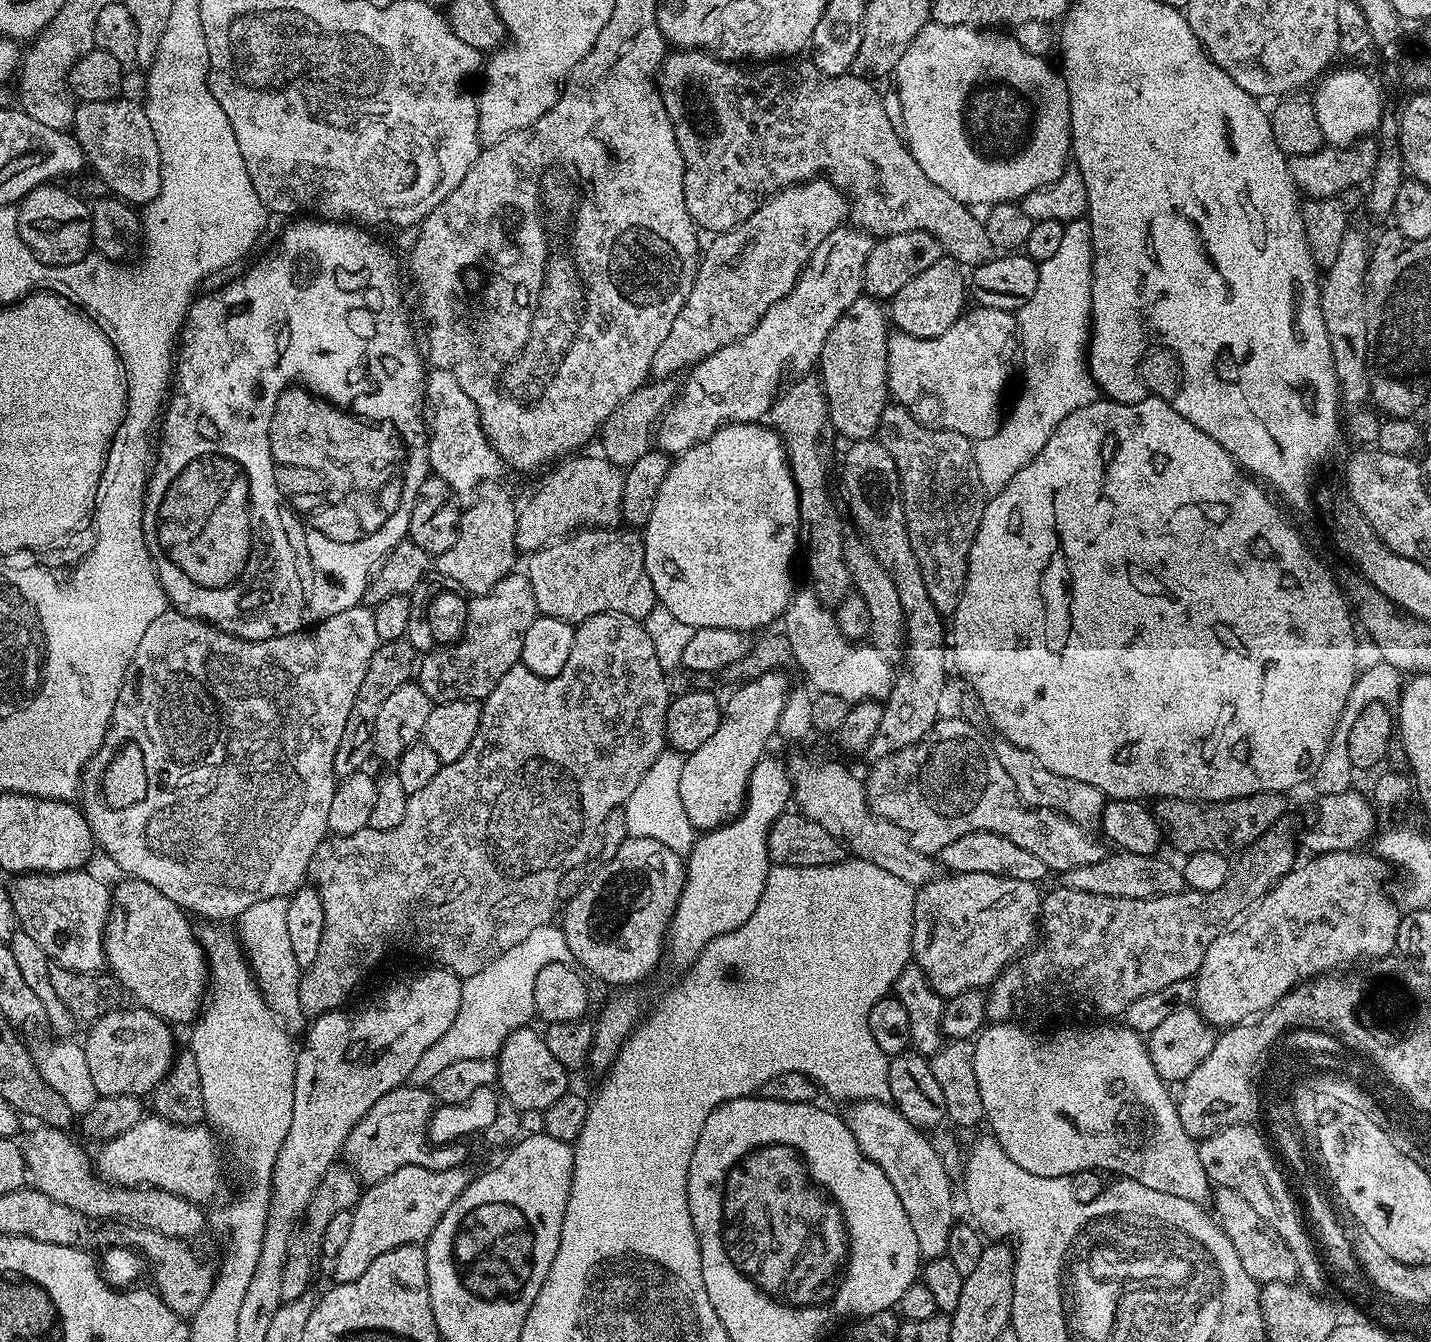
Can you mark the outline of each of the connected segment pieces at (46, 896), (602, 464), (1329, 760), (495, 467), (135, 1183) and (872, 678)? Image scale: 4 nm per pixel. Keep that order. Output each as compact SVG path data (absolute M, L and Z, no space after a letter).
M88 870L74 872L25 872L17 875L10 884L16 923L55 963L63 968L79 972L98 972L105 967L104 959L104 927L108 921L108 911L112 905L112 893L109 885L104 885Z
M576 454L557 463L551 469L553 472L541 482L540 489L525 504L522 504L516 518L516 547L521 553L534 553L539 548L544 548L547 544L554 544L579 529L589 526L607 528L615 525L617 523L615 520L621 519L620 503L624 489L624 472L617 464L611 464L602 454L595 454L596 456L580 455L584 454Z
M1378 660L1368 669L1361 671L1356 677L1354 686L1351 687L1350 695L1346 700L1339 722L1336 723L1334 734L1331 735L1331 742L1327 744L1326 754L1322 758L1319 766L1313 769L1314 788L1316 794L1329 796L1330 794L1340 794L1349 791L1352 787L1352 775L1354 769L1350 762L1349 738L1351 727L1354 726L1355 719L1362 714L1364 706L1380 701L1388 707L1395 707L1399 703L1403 692L1404 676L1400 669L1391 666L1390 663Z
M436 366L427 373L424 381L424 390L426 393L426 404L430 409L430 435L428 437L428 466L431 475L442 478L450 486L450 490L456 496L461 505L467 506L472 503L476 489L485 482L492 482L497 479L496 476L502 468L500 455L493 450L488 436L484 432L484 427L480 421L478 410L474 402L470 402L470 396L462 386L458 386L458 378L450 370Z
M148 1114L140 1119L138 1126L130 1126L126 1134L118 1134L113 1140L107 1141L104 1148L94 1156L94 1167L105 1181L122 1184L125 1188L161 1188L167 1192L178 1194L187 1200L205 1202L220 1188L220 1148L218 1136L211 1127L203 1123L194 1126L171 1124L158 1115Z
M811 590L793 591L792 598L788 602L788 609L782 617L783 624L784 636L788 639L787 651L790 653L791 659L792 656L796 659L797 666L808 675L808 680L813 684L816 692L835 694L850 706L863 700L887 701L894 683L893 665L889 664L886 658L882 658L882 654L878 654L878 650L870 642L847 640L842 634L842 630L838 630L838 622L833 609L821 604L815 592Z

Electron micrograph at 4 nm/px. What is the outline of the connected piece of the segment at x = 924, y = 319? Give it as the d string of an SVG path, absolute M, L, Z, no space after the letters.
M941 255L934 266L926 266L918 278L910 278L898 294L894 294L890 301L890 320L899 331L910 334L919 340L929 340L938 334L946 334L950 326L965 311L966 300L966 272L957 260L951 256Z

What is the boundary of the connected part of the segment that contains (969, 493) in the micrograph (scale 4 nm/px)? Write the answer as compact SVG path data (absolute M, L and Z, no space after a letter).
M895 402L888 403L882 410L876 436L880 444L890 450L894 466L898 466L910 550L914 550L926 594L930 594L930 602L934 602L940 613L951 614L956 611L964 589L970 546L982 522L986 503L972 453L973 441L954 434L954 430L919 424Z

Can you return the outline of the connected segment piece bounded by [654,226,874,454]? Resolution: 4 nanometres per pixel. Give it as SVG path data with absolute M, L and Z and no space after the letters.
M841 226L835 228L822 246L812 252L810 262L804 267L796 284L742 338L738 338L730 346L722 346L714 354L710 354L705 360L699 360L692 365L687 373L688 381L682 384L682 391L673 399L669 409L660 417L654 433L654 444L659 451L669 454L679 454L690 450L695 444L702 443L716 433L722 424L753 424L765 419L771 413L772 403L780 395L784 375L788 368L792 374L808 374L813 371L814 365L819 361L822 354L822 346L838 318L859 296L864 292L864 271L866 270L866 258L870 254L873 237L869 233L855 226Z

